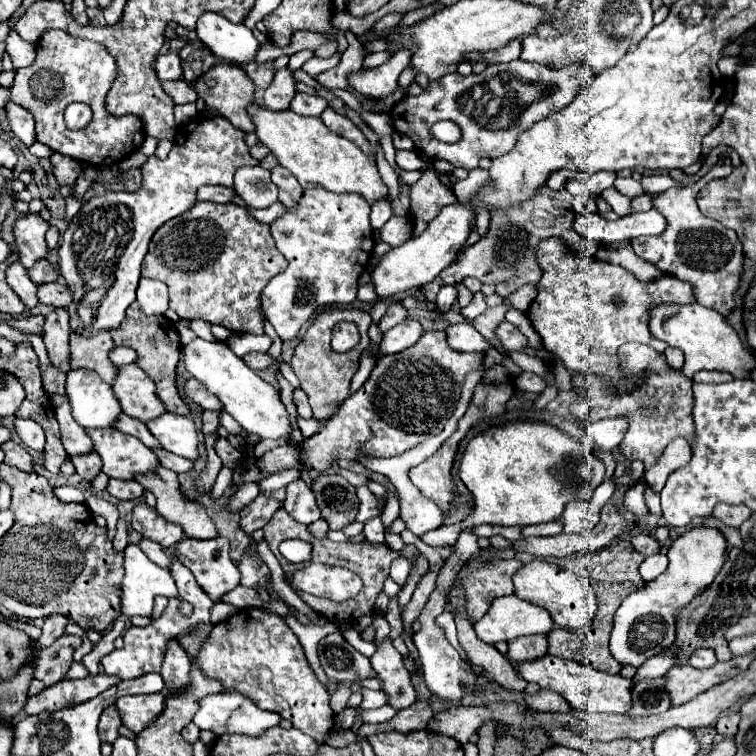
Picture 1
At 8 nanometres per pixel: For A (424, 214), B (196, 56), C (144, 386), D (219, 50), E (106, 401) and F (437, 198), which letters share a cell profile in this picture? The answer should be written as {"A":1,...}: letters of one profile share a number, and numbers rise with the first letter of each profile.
{"A":1,"B":2,"C":3,"D":4,"E":5,"F":1}

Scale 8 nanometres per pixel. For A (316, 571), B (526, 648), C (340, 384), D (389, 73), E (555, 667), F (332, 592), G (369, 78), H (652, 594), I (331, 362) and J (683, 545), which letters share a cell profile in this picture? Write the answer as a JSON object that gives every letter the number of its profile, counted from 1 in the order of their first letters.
{"A":1,"B":2,"C":3,"D":4,"E":5,"F":1,"G":4,"H":6,"I":3,"J":6}

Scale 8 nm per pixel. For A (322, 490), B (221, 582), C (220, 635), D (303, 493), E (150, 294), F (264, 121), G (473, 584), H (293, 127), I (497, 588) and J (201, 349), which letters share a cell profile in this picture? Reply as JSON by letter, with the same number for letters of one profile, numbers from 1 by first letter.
{"A":1,"B":2,"C":3,"D":4,"E":5,"F":6,"G":7,"H":6,"I":7,"J":8}

